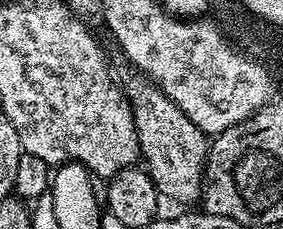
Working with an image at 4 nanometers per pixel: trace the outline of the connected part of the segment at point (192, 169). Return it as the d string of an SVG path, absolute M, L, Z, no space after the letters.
M131 65L125 68L125 71L118 75L118 86L132 107L132 120L138 133L143 166L154 181L156 190L165 200L173 199L176 203L192 203L196 199L197 202L201 198L204 186L204 163L208 160L209 136L205 135L202 129L198 129L198 125L194 125L194 121L190 121L190 117L186 117L186 113L178 109L176 102L147 75L137 71Z

